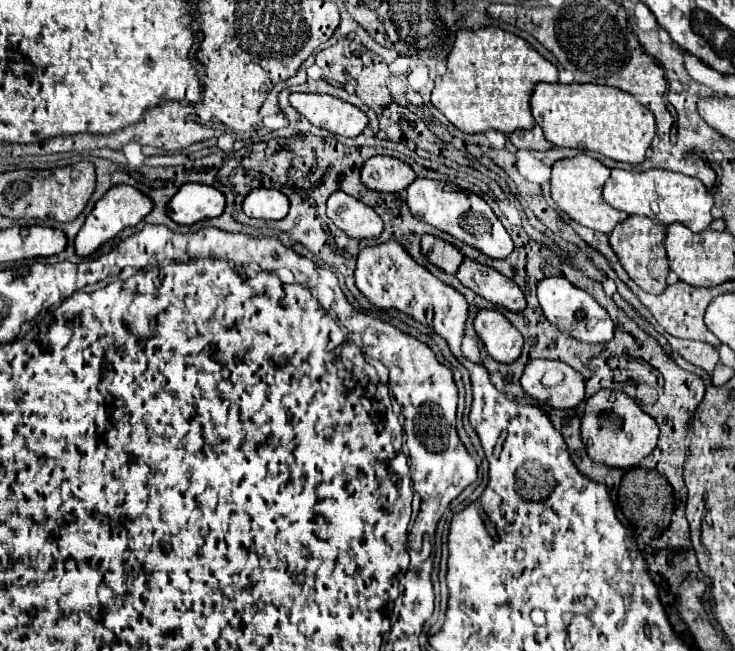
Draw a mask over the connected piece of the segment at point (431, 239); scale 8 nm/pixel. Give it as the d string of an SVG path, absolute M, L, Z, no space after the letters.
M429 234L421 238L421 254L447 274L455 274L463 262L463 254L455 246Z

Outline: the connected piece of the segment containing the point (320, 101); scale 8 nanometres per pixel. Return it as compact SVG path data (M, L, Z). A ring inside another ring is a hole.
M291 94L291 106L311 124L339 136L359 136L367 126L367 116L357 106L327 94Z

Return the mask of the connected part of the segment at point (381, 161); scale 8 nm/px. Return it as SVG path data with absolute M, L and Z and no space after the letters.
M373 156L361 170L361 182L377 192L401 192L415 178L417 176L409 164L391 156Z

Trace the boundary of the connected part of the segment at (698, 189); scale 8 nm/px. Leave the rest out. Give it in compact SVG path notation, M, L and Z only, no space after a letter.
M613 170L611 178L603 188L603 198L607 200L607 204L611 204L617 210L623 210L627 214L649 216L665 226L679 222L693 232L703 232L713 222L711 216L713 196L707 192L703 182L669 170L667 172L665 170L645 170L645 172Z

